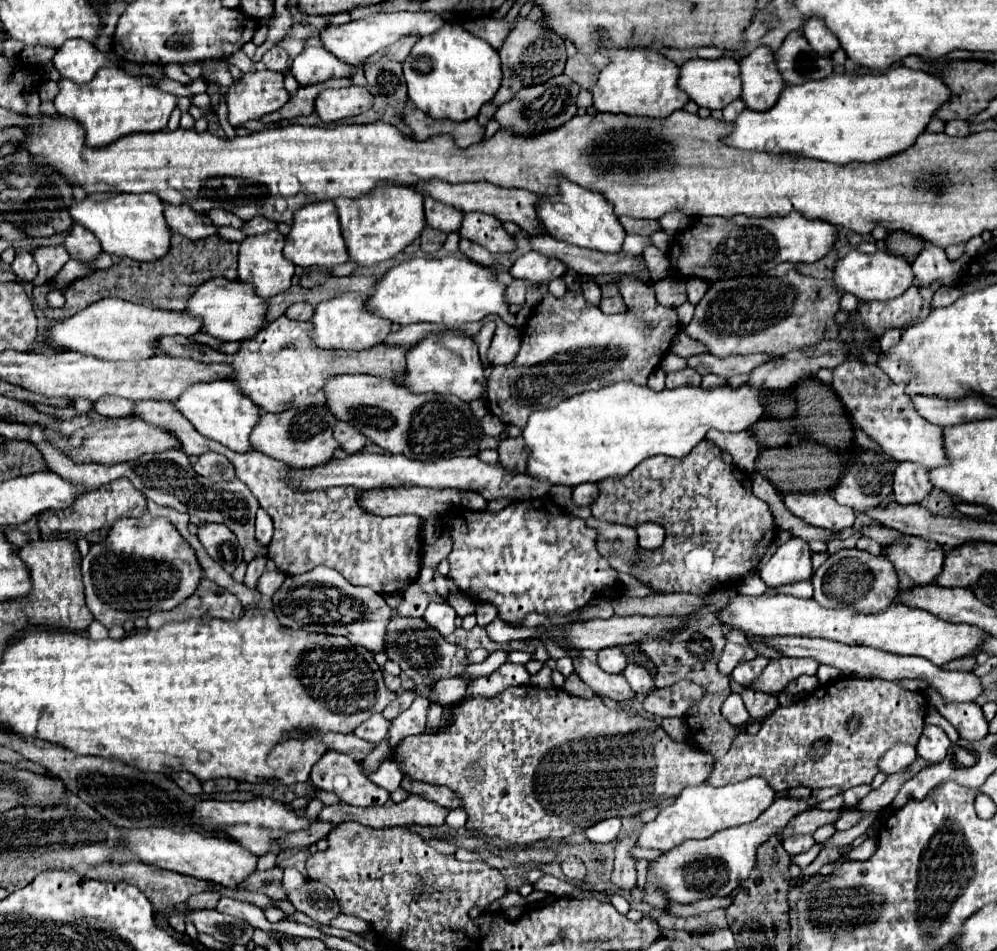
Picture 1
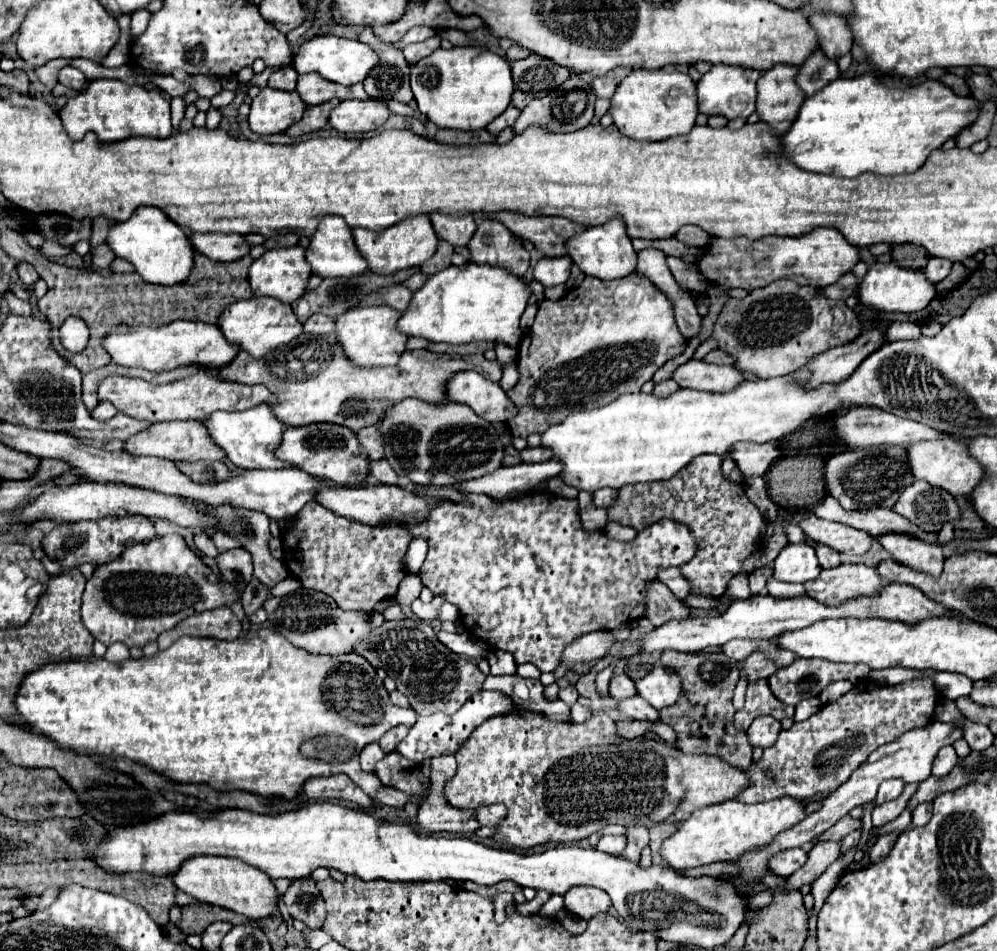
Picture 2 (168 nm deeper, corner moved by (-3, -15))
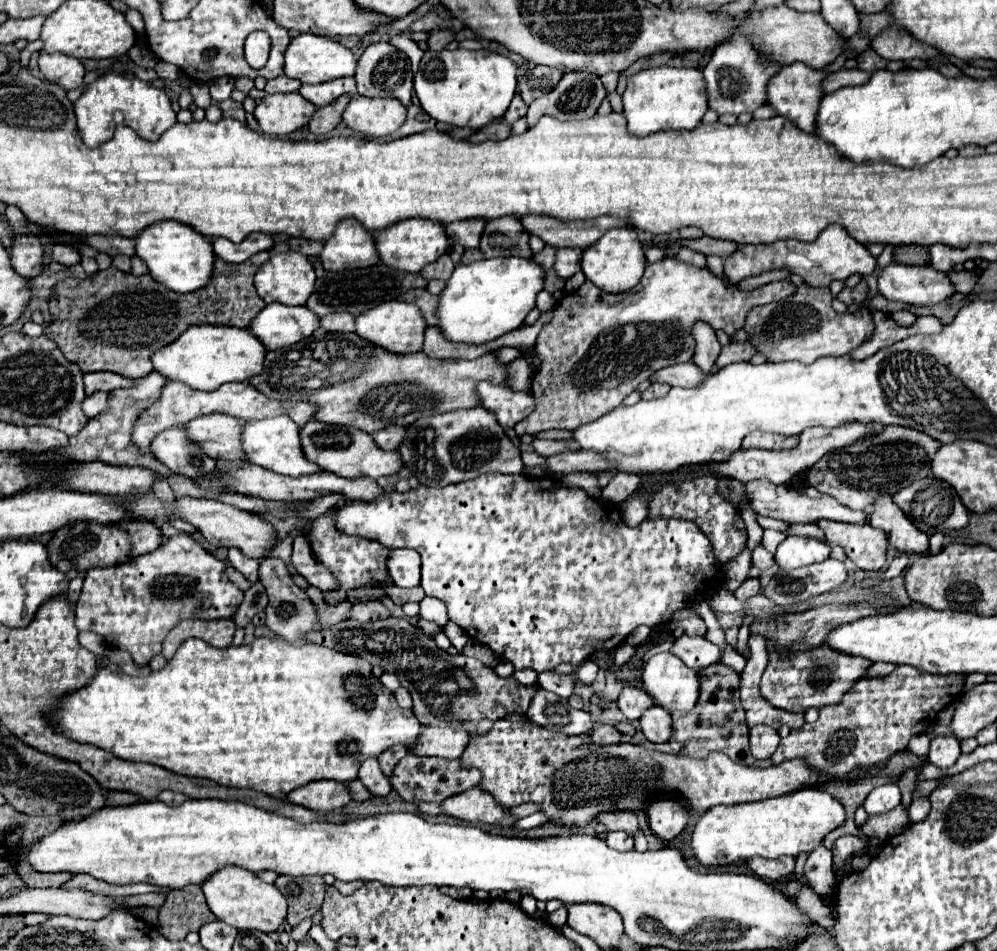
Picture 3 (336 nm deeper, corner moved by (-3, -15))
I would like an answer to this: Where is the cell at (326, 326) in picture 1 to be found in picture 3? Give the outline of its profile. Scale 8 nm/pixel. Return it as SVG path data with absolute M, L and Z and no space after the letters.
M389 300L383 302L355 318L355 334L359 334L363 340L391 352L391 354L413 354L419 352L423 346L423 332L427 324L415 304Z

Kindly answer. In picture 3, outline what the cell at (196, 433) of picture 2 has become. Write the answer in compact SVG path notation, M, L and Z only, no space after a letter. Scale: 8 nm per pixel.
M207 414L185 424L187 438L215 460L243 460L243 422L225 414Z

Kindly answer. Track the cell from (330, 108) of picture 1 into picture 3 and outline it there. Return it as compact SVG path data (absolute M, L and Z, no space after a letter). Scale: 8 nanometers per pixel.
M353 96L343 112L343 122L367 136L387 136L405 120L407 108L395 98L365 98Z

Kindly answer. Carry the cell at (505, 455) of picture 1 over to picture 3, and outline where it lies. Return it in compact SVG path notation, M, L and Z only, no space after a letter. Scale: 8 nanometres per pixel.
M539 438L533 440L533 448L537 454L541 454L545 458L559 454L559 452L565 452L565 450L579 450L579 446L573 444L571 440L563 442L563 440L539 440Z

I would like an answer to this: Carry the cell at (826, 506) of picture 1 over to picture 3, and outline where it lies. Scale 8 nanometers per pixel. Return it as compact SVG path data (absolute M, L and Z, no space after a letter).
M819 520L817 526L825 532L825 540L841 546L861 570L881 570L885 566L887 536L881 530L869 524L857 526L831 520Z

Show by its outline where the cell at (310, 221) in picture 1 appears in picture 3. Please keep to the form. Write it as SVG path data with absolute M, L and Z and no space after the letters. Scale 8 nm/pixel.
M343 218L319 254L327 272L343 272L379 262L373 236L353 218Z

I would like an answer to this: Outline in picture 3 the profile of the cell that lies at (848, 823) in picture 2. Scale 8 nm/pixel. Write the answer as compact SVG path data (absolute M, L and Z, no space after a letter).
M897 806L895 810L879 816L869 816L865 824L859 826L859 832L869 836L869 838L879 838L879 840L889 840L891 836L897 836L907 828L907 812Z

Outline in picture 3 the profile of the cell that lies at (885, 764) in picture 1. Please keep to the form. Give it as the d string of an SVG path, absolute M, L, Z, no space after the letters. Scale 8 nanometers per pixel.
M883 784L883 786L877 786L875 790L869 792L863 808L867 810L869 816L873 816L873 814L889 812L889 810L897 808L899 804L901 804L899 786L897 784Z

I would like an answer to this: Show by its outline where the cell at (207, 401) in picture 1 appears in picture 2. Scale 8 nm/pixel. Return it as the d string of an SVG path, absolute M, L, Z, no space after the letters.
M261 404L259 408L251 408L247 412L213 412L211 418L207 420L207 428L211 438L225 450L227 458L243 470L293 468L293 464L283 462L275 456L275 450L281 444L287 426L275 418L273 410L267 404Z

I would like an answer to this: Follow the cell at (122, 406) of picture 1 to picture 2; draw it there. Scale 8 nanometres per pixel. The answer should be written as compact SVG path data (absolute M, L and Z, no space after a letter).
M107 400L99 402L99 404L93 408L93 412L91 412L91 416L93 416L95 420L109 420L109 418L113 418L115 414L117 414L117 408L115 408L111 402L107 402Z

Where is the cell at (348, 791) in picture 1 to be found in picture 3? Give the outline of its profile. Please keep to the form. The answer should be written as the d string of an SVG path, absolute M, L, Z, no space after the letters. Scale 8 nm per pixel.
M317 780L289 792L287 800L315 812L331 812L351 802L351 794L347 792L347 784L339 784L337 780Z

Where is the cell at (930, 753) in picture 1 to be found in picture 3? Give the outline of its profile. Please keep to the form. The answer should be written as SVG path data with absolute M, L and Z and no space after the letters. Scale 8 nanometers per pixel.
M937 736L931 740L931 750L927 754L927 760L937 768L951 768L959 756L961 756L961 750L959 750L957 738Z

